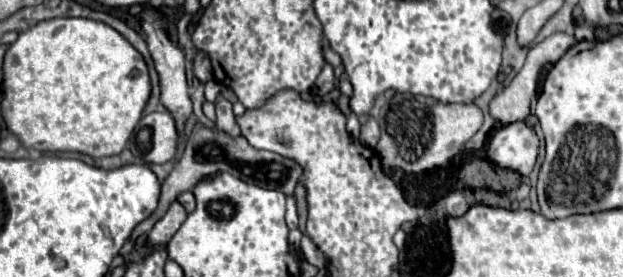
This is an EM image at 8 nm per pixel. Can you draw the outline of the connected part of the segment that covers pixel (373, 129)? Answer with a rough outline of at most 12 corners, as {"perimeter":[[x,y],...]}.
{"perimeter":[[374,120],[362,126],[360,142],[376,148],[380,126]]}

